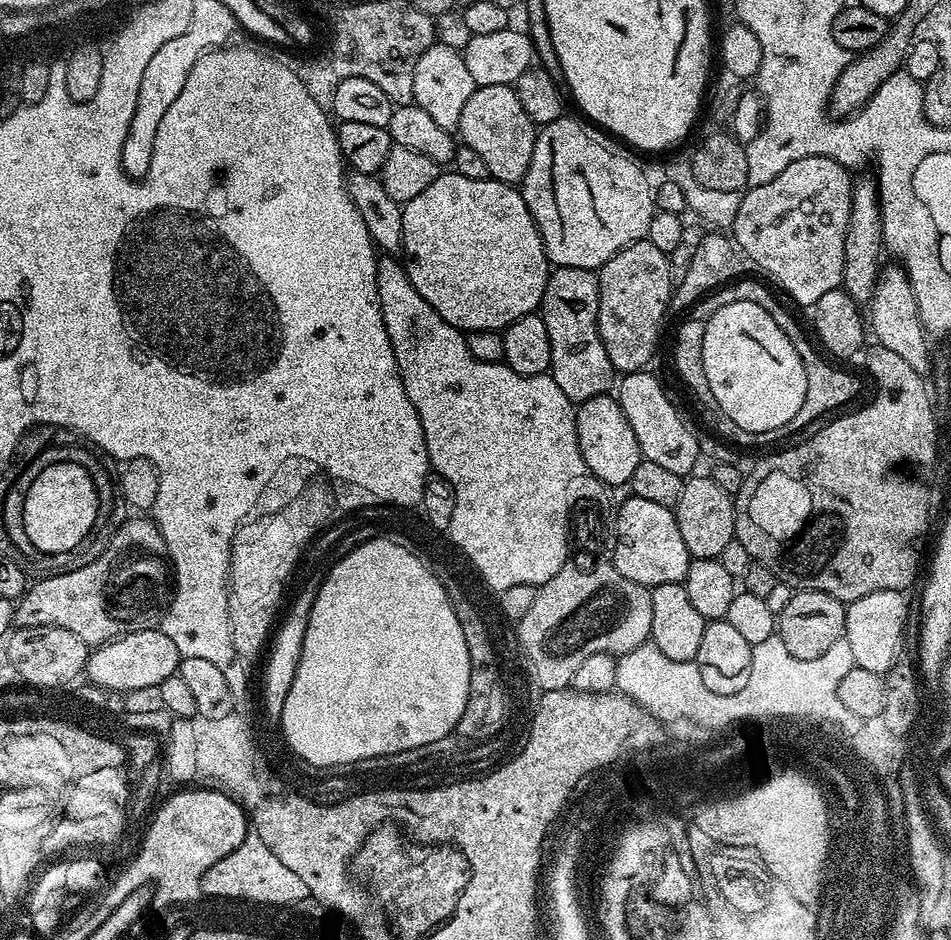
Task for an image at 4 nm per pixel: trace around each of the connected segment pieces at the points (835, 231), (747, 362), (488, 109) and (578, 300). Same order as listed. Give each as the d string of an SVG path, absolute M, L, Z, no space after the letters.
M807 156L806 158L798 158L798 162L790 162L790 166L786 166L786 170L782 170L782 174L778 174L778 178L770 178L770 182L765 184L753 184L747 190L745 196L739 197L739 204L735 211L735 216L730 227L730 236L734 241L735 247L745 252L766 275L777 289L781 288L790 299L796 304L806 304L813 306L818 302L818 298L822 294L839 289L844 283L844 243L846 242L846 226L850 222L850 206L852 205L852 186L854 183L849 169L843 168L834 158L826 158L825 156Z
M730 302L726 306L715 309L709 316L712 317L707 317L704 325L704 337L702 338L702 362L706 366L706 382L710 382L710 390L718 402L721 412L727 414L730 422L738 422L741 433L774 433L780 426L790 422L794 418L794 414L797 414L798 410L801 409L802 400L807 394L806 370L804 369L805 360L798 358L798 350L794 350L794 342L784 333L782 326L778 326L778 322L772 317L772 314L762 310L762 306L758 306L754 302Z
M513 85L477 86L474 94L462 106L462 118L458 129L463 147L475 150L486 161L489 177L513 186L523 181L534 154L534 142L538 125L526 114Z
M553 267L538 309L538 315L546 322L546 334L550 334L550 375L558 382L562 394L576 406L595 396L611 393L614 388L610 354L606 354L598 330L599 293L600 281L593 269Z

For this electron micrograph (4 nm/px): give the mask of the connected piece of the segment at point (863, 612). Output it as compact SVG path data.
M878 590L849 603L844 609L843 639L850 642L856 667L881 674L888 674L895 666L897 640L906 632L908 600L903 591Z

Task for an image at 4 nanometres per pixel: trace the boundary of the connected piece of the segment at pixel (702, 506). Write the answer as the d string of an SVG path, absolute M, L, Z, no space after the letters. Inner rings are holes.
M692 474L685 479L682 494L674 506L674 511L678 522L678 531L682 534L682 542L686 542L689 557L692 560L714 560L723 557L725 555L723 552L728 547L733 547L736 535L736 505L734 496L718 486L718 483L712 480L711 475L700 475Z

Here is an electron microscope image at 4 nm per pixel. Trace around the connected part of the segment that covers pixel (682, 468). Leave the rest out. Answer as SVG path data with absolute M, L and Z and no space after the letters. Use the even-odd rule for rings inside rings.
M641 370L619 377L618 399L622 406L622 414L626 414L626 422L630 422L634 438L638 438L640 455L643 459L654 462L674 474L687 477L697 471L696 463L701 463L702 460L696 432L688 429L687 422L672 405L672 400L668 397L667 390L660 385L659 378L651 376L650 373L651 371Z

